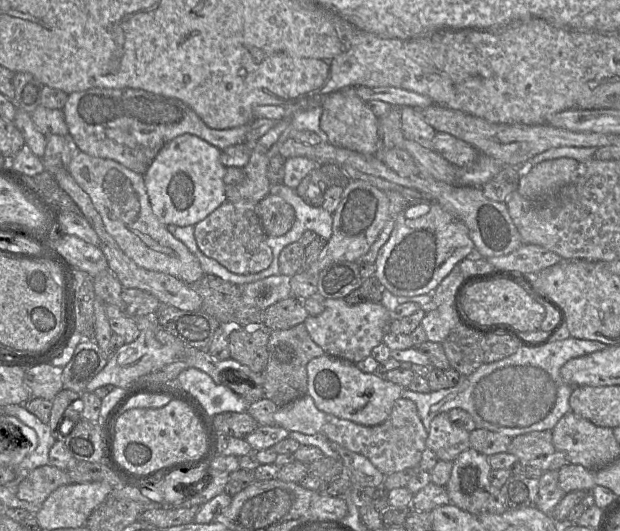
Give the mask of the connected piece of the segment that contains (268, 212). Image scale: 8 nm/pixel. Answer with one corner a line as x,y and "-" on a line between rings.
268,194
257,203
257,214
267,236
280,237
288,233
296,220
291,204
276,194

